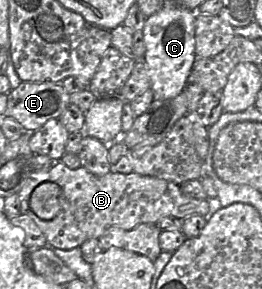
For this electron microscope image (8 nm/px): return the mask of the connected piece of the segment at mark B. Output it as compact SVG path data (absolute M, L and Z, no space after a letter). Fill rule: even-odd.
M58 162L47 172L31 172L18 195L21 214L28 214L33 219L50 246L65 250L79 247L90 238L98 239L110 227L131 230L142 223L157 224L163 217L185 219L191 215L208 217L211 214L208 200L186 196L180 186L173 182L134 172L109 172L104 176L96 176L83 167L69 169L62 162ZM45 182L58 184L64 194L63 208L52 220L40 219L30 207L33 190Z

